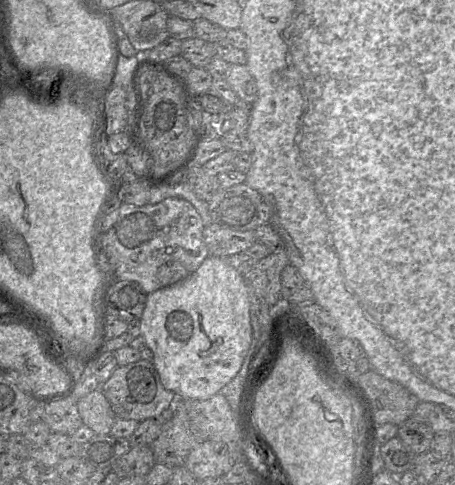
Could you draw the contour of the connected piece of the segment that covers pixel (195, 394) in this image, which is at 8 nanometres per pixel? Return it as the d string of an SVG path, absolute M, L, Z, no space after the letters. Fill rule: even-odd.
M209 255L201 265L183 280L148 293L146 305L140 318L141 335L145 338L146 347L154 354L153 363L159 373L162 385L174 392L178 400L205 400L220 393L221 389L228 384L240 371L244 359L250 349L253 340L253 329L250 318L249 287L245 277L238 270L232 267L226 260L214 255Z

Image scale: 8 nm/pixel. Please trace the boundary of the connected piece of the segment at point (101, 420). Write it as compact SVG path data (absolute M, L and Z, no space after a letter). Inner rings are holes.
M100 388L77 399L76 403L83 425L96 434L110 434L116 416Z

